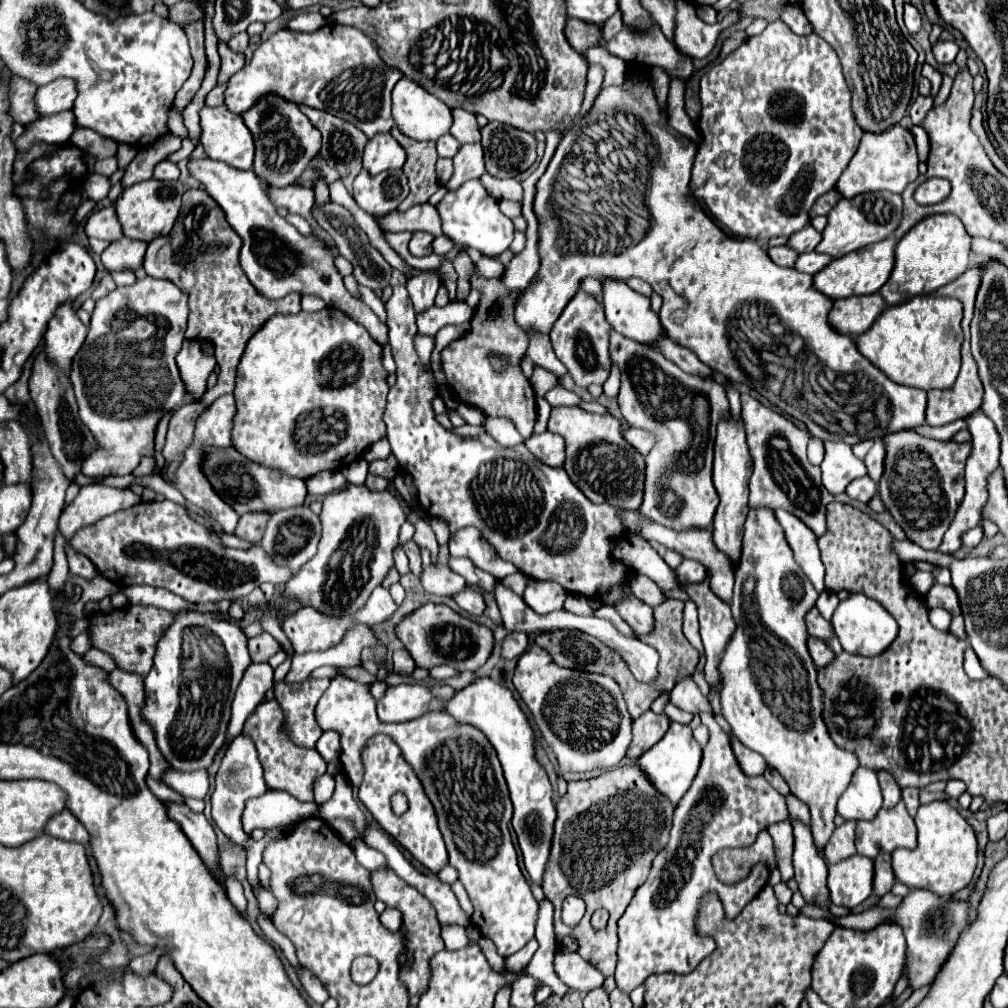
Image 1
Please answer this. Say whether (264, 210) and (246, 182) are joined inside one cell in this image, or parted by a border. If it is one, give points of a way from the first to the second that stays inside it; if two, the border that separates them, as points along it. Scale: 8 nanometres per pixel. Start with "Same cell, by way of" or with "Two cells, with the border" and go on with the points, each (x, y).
Same cell, by way of (256, 196)

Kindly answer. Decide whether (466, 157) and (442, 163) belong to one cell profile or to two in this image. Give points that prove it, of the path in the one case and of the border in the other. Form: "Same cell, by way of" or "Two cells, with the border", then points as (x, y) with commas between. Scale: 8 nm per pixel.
Two cells, with the border (445, 186), (446, 183), (449, 182), (450, 177), (453, 175), (454, 172), (452, 159)

